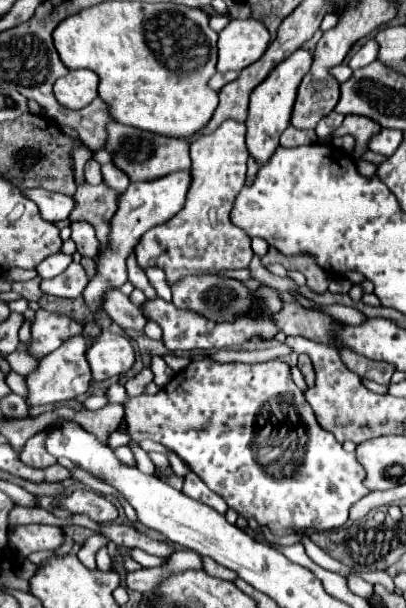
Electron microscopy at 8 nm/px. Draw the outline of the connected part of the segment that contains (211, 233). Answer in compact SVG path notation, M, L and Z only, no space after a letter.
M227 119L213 133L199 135L191 143L191 191L179 215L153 227L135 247L139 267L157 265L167 273L169 285L185 275L207 275L221 269L245 269L253 259L249 235L229 219L235 197L239 195L247 173L245 123Z

